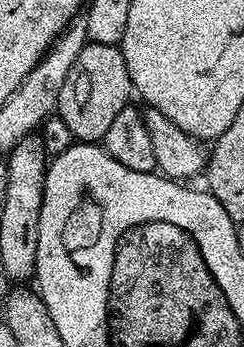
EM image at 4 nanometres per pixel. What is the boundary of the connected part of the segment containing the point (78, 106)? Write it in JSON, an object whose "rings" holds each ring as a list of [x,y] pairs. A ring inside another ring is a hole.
{"rings":[[[90,41],[82,49],[82,53],[78,53],[74,65],[70,65],[70,73],[66,73],[62,93],[58,93],[55,114],[60,115],[62,121],[66,121],[73,140],[81,143],[100,143],[106,137],[106,129],[110,129],[114,117],[118,117],[118,113],[122,113],[122,109],[129,106],[131,99],[128,98],[133,98],[133,95],[130,73],[126,69],[126,61],[122,57],[119,46]]]}

